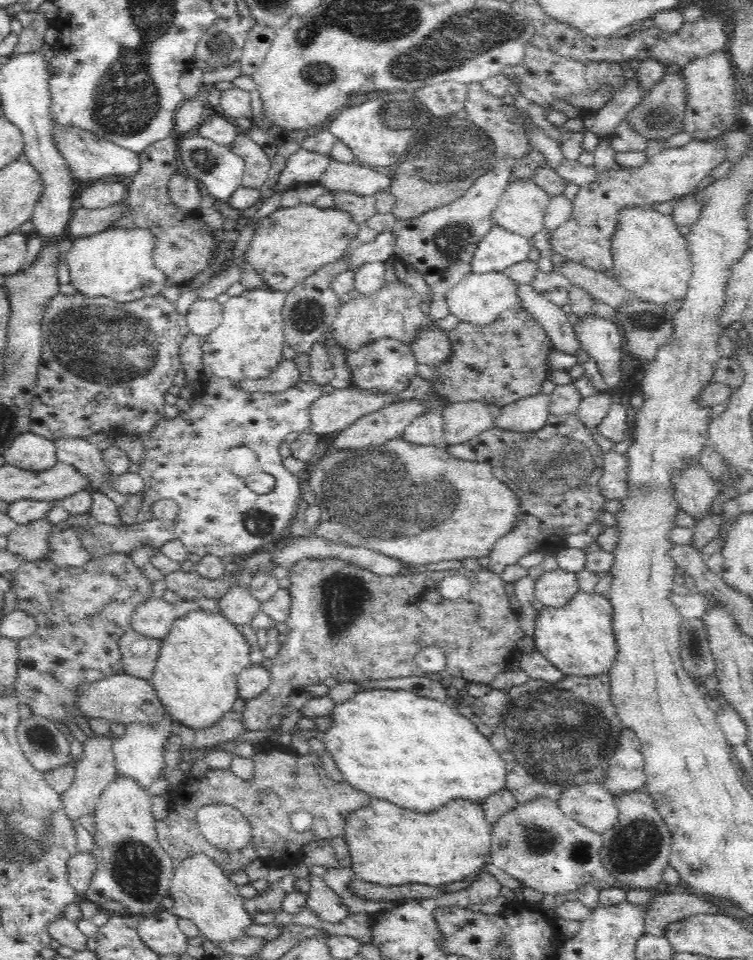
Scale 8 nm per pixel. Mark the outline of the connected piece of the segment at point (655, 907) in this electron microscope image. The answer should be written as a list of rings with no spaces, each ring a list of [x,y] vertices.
[[[667,892],[652,896],[645,916],[645,934],[665,937],[665,930],[670,924],[688,916],[698,914],[720,914],[721,907],[710,897],[706,899],[690,893]]]

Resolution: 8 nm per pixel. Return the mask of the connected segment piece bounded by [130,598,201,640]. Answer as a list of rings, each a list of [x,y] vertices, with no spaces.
[[[160,598],[151,599],[132,612],[130,623],[136,632],[148,638],[162,640],[168,636],[174,620],[194,610],[201,610],[200,604],[195,601],[180,600],[176,603],[168,603]]]

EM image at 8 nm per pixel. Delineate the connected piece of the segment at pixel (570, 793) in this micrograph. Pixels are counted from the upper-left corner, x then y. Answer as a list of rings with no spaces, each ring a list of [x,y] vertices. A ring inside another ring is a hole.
[[[589,782],[564,787],[557,803],[562,812],[586,828],[604,834],[618,822],[619,810],[613,795],[603,783]]]

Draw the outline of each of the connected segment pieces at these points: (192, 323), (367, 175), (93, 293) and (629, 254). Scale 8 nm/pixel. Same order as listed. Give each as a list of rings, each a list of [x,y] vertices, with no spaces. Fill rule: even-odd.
[[[198,299],[185,314],[191,334],[205,338],[218,328],[223,318],[223,304],[216,299]]]
[[[331,158],[328,170],[322,174],[319,184],[331,192],[353,192],[358,195],[374,195],[390,187],[392,177],[374,168],[364,168],[355,162],[344,163]]]
[[[112,227],[90,236],[73,239],[72,249],[64,258],[69,266],[70,283],[76,287],[76,292],[94,298],[106,296],[119,303],[140,300],[144,296],[158,296],[166,288],[166,275],[156,267],[154,252],[156,249],[156,237],[150,229]]]
[[[624,207],[611,244],[614,276],[634,297],[662,306],[684,298],[692,276],[690,241],[678,231],[672,214],[662,214],[652,207]]]

